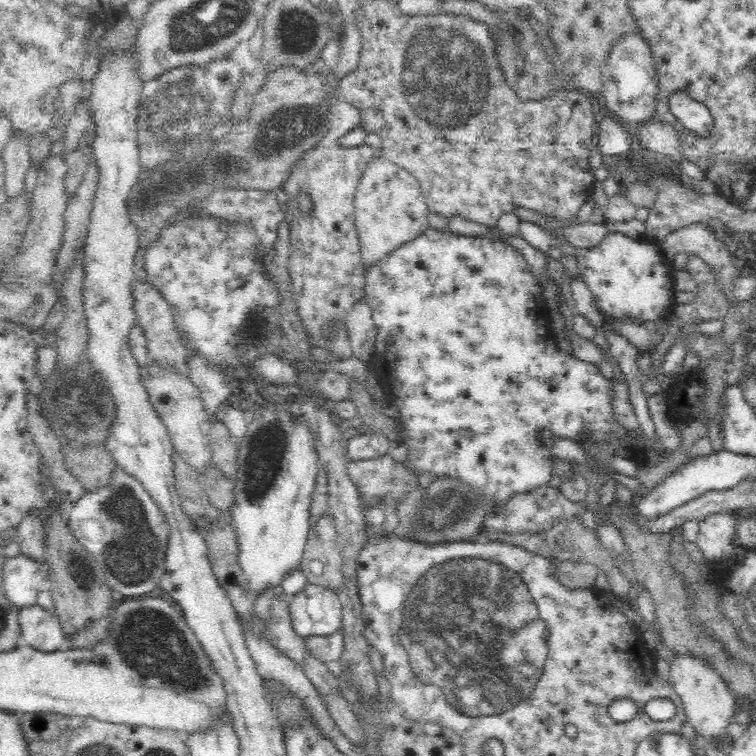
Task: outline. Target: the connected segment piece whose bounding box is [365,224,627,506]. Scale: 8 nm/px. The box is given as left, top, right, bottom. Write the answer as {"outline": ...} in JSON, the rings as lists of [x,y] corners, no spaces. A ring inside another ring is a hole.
{"outline":[[[427,224],[422,234],[390,252],[386,258],[378,262],[365,275],[366,301],[372,309],[373,322],[378,330],[378,338],[375,342],[376,354],[380,356],[382,364],[388,366],[390,370],[394,368],[394,362],[396,362],[396,366],[400,366],[398,368],[398,384],[402,386],[402,390],[412,390],[412,396],[410,396],[410,392],[398,394],[397,407],[402,410],[399,419],[405,426],[405,442],[409,449],[408,459],[410,459],[410,463],[419,470],[419,473],[433,472],[440,476],[460,476],[463,480],[468,480],[468,483],[482,487],[482,491],[494,493],[502,506],[511,494],[534,488],[551,480],[551,456],[548,456],[544,446],[540,446],[535,441],[536,428],[548,427],[558,436],[571,438],[584,427],[590,427],[596,437],[610,439],[618,446],[622,442],[627,442],[623,428],[611,418],[607,378],[598,371],[594,362],[580,361],[576,356],[571,357],[564,354],[556,347],[556,338],[548,329],[547,324],[550,320],[550,310],[542,299],[542,285],[536,280],[533,273],[529,264],[525,262],[524,256],[507,242],[500,239],[496,240],[493,237],[457,234],[449,227],[435,228]],[[412,364],[414,364],[414,386],[410,382],[412,372],[408,370],[408,368],[412,368]]]}

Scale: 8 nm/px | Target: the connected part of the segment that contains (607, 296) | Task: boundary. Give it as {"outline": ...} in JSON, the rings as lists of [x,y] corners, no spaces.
{"outline":[[[608,232],[594,248],[576,248],[574,257],[578,278],[586,282],[597,309],[606,318],[630,320],[640,325],[646,321],[652,327],[655,321],[669,317],[674,305],[674,267],[661,244],[652,238],[630,238],[621,233]]]}

